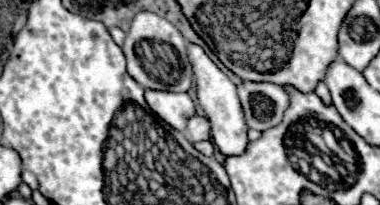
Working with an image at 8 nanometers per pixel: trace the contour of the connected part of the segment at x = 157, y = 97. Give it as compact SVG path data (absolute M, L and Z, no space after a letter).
M146 89L146 103L164 123L176 131L184 131L188 119L196 115L194 101L188 97L188 93Z

